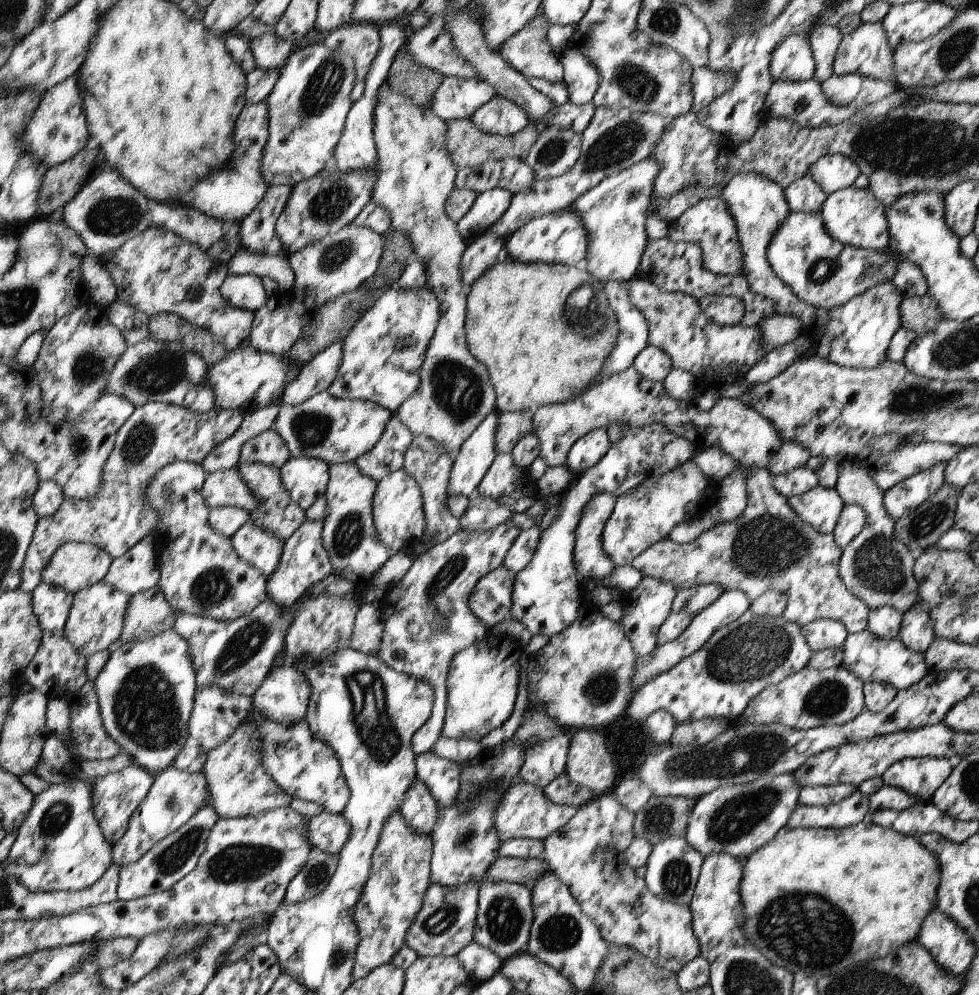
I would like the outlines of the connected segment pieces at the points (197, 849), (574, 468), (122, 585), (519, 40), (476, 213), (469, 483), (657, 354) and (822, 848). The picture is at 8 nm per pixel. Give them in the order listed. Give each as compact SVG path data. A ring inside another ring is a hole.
M208 796L206 804L181 829L158 842L157 846L152 846L138 862L120 866L117 899L132 901L155 893L166 892L189 873L193 873L202 854L206 851L210 828L216 824L218 818L217 810L214 810L212 804L212 797Z
M607 428L592 430L579 440L569 451L567 467L574 474L581 475L592 466L598 465L610 450Z
M149 535L122 557L113 560L104 582L128 596L158 586L160 564L154 537Z
M542 9L524 30L508 38L498 53L526 79L540 78L563 82L564 72L558 52L546 38L551 24L544 18Z
M501 187L482 192L470 211L457 223L458 231L468 246L485 234L510 207L513 194Z
M498 411L492 412L489 417L478 426L465 444L455 454L452 477L449 481L449 496L473 497L481 485L482 478L492 468L496 452L494 440L497 440L496 428Z
M652 345L642 350L633 366L643 378L651 382L664 382L674 370L670 356Z
M868 817L847 828L783 827L772 842L752 852L742 866L754 946L775 966L815 977L839 973L856 962L884 958L898 946L916 941L922 922L937 905L938 884L938 858L918 842L918 837L878 826Z

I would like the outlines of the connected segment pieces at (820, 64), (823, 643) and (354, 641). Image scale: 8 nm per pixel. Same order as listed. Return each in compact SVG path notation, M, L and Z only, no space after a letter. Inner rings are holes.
M837 25L820 26L809 34L812 56L817 62L814 79L818 83L824 84L830 76L833 76L834 56L843 36Z
M828 618L813 621L810 625L802 627L801 631L813 653L841 648L848 637L846 628L840 620Z
M379 602L360 606L349 645L352 650L379 656L384 632L384 623L380 617Z

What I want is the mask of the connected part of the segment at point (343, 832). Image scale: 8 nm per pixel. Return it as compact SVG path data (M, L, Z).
M323 811L309 818L306 836L310 846L337 856L350 838L350 824L344 820L342 813Z

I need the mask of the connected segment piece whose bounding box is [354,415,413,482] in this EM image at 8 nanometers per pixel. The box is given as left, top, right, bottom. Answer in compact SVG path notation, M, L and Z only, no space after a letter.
M394 415L386 424L385 434L373 450L359 457L354 464L375 481L383 481L405 465L405 454L413 445L412 435L406 424Z

